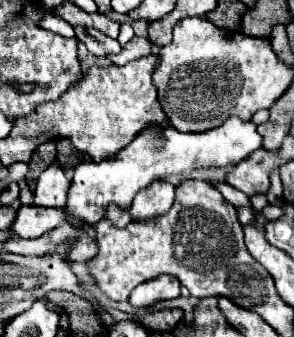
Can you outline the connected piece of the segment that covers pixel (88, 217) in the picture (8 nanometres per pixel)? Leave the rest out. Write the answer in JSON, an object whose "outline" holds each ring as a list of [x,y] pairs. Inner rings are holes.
{"outline":[[[227,119],[227,123],[223,123],[221,127],[205,133],[181,133],[175,127],[151,125],[143,129],[115,157],[103,159],[99,163],[79,163],[75,167],[65,207],[69,217],[75,219],[77,227],[79,223],[95,225],[103,219],[103,207],[107,207],[109,203],[121,203],[123,209],[129,209],[133,197],[153,181],[163,181],[171,175],[181,175],[195,169],[233,169],[261,147],[263,137],[257,133],[253,121]]]}

